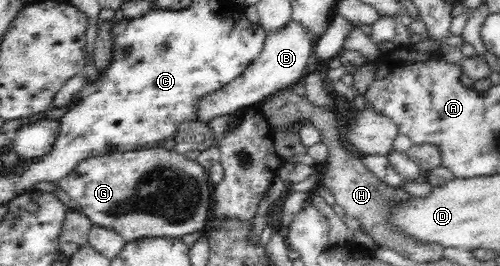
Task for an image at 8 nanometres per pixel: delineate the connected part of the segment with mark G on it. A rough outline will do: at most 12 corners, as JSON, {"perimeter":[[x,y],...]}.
{"perimeter":[[155,141],[57,182],[125,242],[207,227],[201,164]]}

